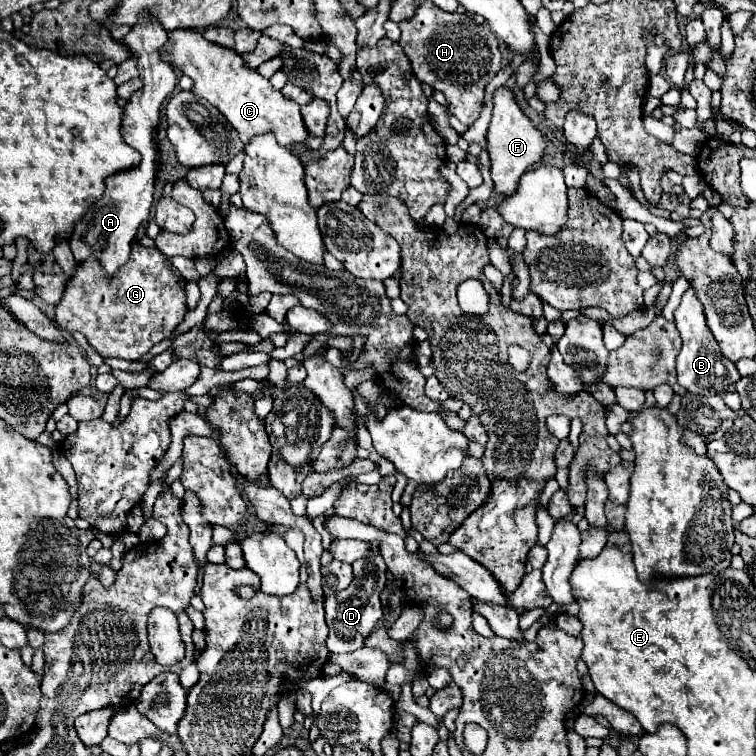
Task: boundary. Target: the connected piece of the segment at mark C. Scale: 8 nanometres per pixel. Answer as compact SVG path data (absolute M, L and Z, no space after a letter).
M174 31L170 33L170 41L164 47L164 53L164 59L172 67L194 79L194 93L210 101L228 119L228 123L238 131L242 145L250 143L254 135L274 133L278 145L294 151L294 155L300 157L310 151L306 145L310 133L306 131L298 103L276 91L268 79L256 73L256 69L248 69L236 51L214 45L196 31Z

